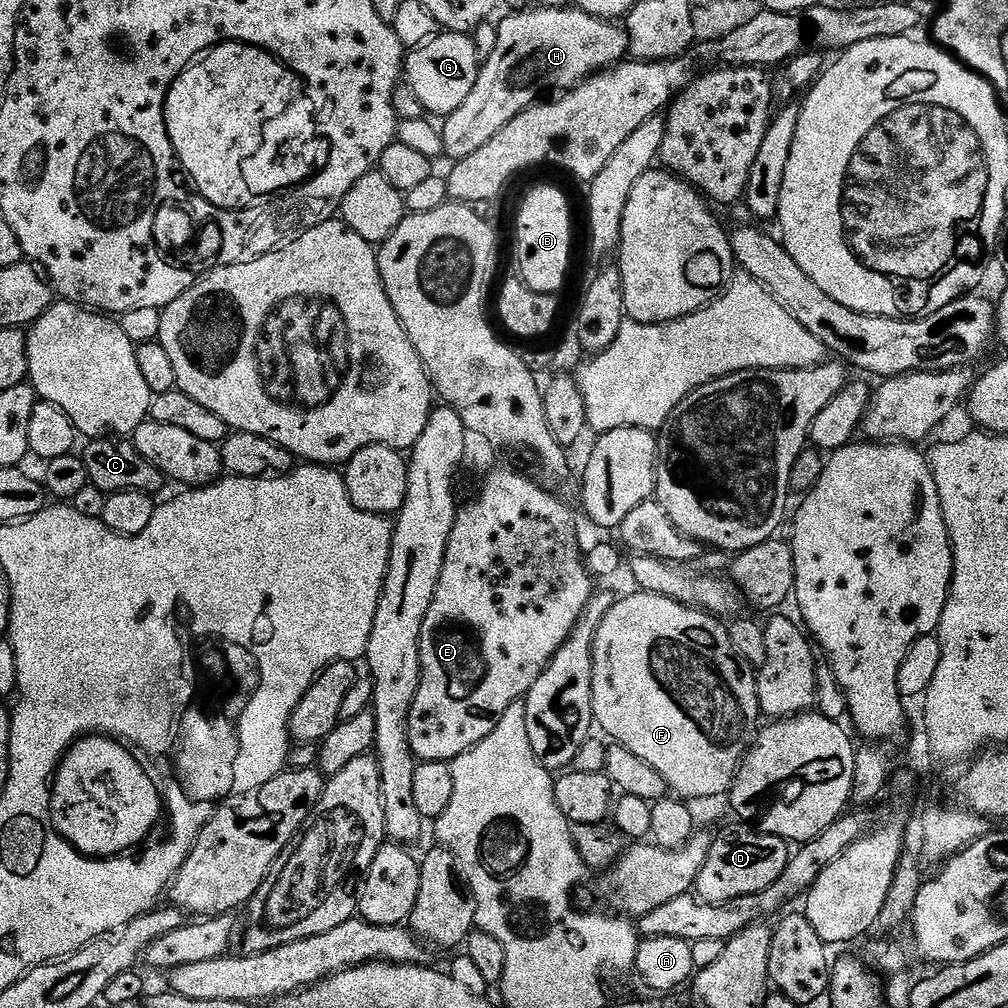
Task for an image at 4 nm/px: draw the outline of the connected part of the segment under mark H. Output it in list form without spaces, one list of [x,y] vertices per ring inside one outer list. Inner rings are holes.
[[[565,6],[563,8],[530,7],[529,12],[516,12],[498,24],[498,46],[494,46],[494,54],[486,58],[480,65],[480,73],[474,82],[474,90],[470,90],[466,102],[458,106],[450,115],[442,120],[442,142],[444,156],[455,162],[462,158],[470,158],[474,150],[482,150],[502,126],[506,126],[518,114],[532,107],[541,99],[543,92],[551,88],[567,90],[577,88],[583,80],[595,72],[602,72],[612,65],[621,63],[628,56],[628,33],[619,23],[603,20],[600,16],[586,14],[581,8]]]

